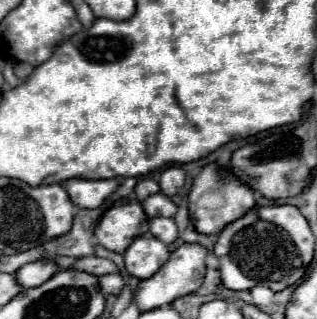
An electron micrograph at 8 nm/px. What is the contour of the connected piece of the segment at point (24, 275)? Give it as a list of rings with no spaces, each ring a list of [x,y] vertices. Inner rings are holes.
[[[39,259],[35,263],[29,263],[29,265],[23,265],[19,271],[17,271],[17,281],[29,289],[29,287],[39,287],[43,285],[47,279],[51,279],[55,273],[59,271],[59,265],[51,259]]]

